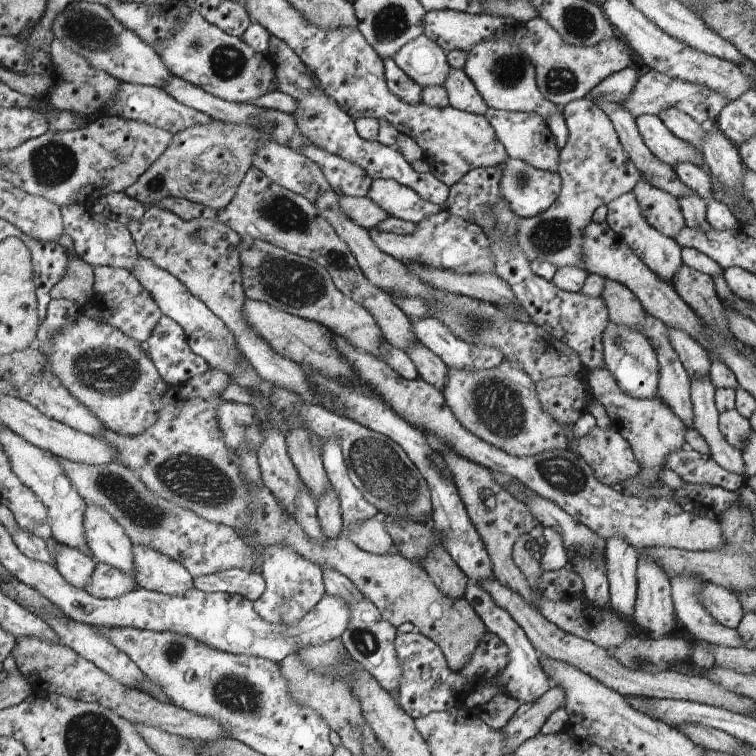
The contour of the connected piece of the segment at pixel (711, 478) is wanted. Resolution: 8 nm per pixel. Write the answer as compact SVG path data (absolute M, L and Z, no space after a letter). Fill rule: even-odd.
M687 447L668 454L664 468L678 474L683 482L722 486L730 492L736 492L746 484L744 476L724 470L711 455L700 454Z

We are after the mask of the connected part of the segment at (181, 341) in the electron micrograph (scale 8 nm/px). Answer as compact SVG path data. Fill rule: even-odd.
M166 315L160 317L159 324L146 341L146 349L170 386L182 385L213 368L205 356L191 349L183 327Z

